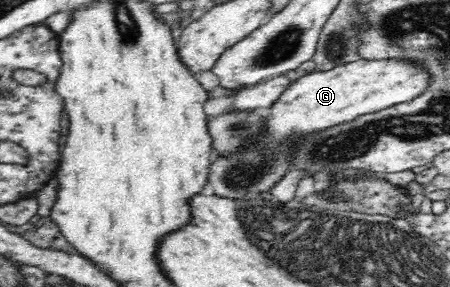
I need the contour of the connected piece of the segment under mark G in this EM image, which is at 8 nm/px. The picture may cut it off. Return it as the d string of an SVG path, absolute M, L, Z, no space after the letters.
M411 58L360 60L340 65L329 71L312 71L293 81L267 115L267 135L259 145L233 157L217 157L210 165L208 182L214 193L231 198L258 197L285 175L290 145L307 132L322 130L357 116L411 101L429 89L433 74L425 62Z

